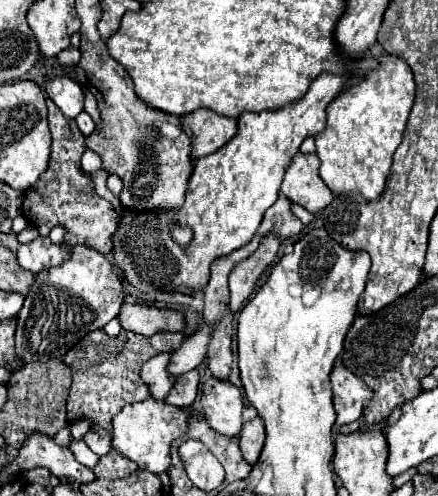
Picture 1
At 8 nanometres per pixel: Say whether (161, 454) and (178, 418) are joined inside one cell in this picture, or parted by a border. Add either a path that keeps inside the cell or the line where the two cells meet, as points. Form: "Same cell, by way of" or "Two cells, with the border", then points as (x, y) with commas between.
Same cell, by way of (156, 434), (165, 430)

